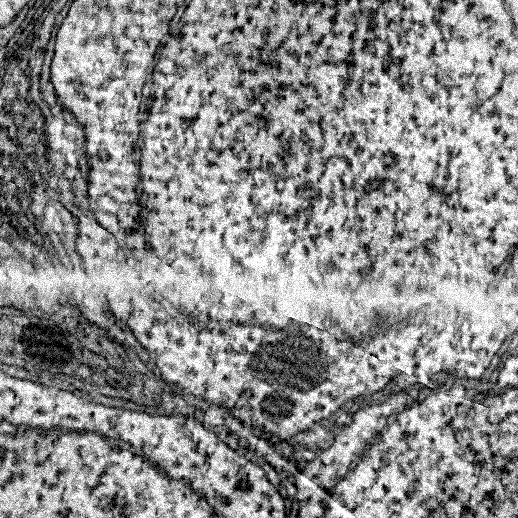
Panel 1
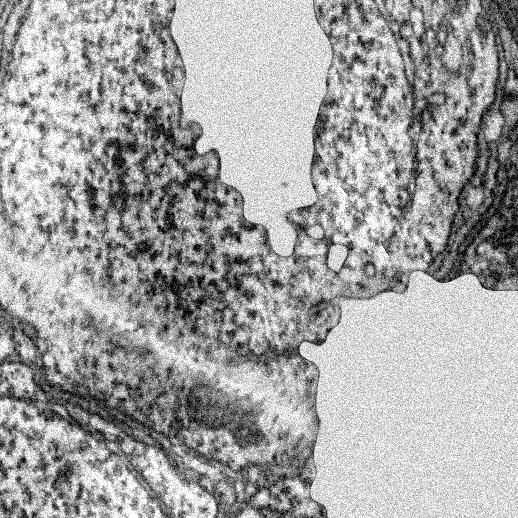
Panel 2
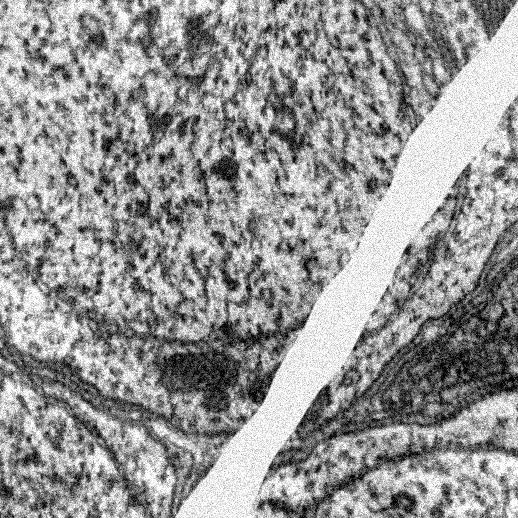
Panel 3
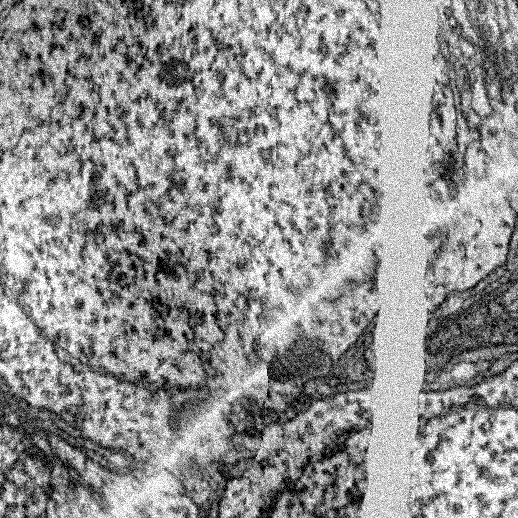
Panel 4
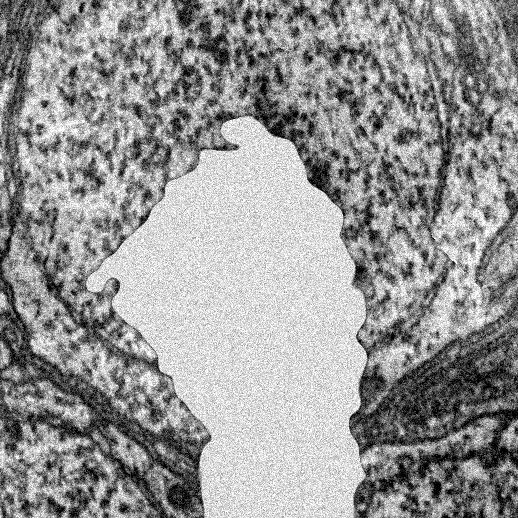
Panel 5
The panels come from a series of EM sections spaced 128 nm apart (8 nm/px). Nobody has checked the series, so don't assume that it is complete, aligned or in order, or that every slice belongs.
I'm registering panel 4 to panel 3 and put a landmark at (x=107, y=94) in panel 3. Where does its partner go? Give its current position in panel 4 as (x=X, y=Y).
(x=94, y=133)

